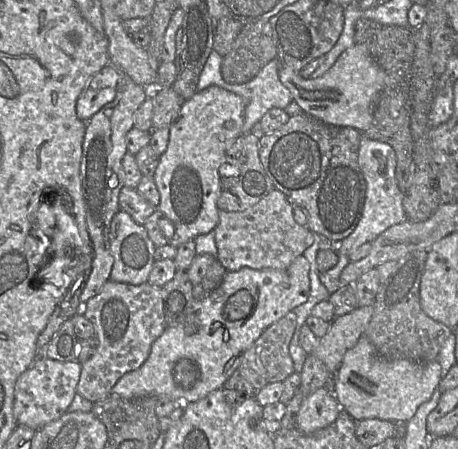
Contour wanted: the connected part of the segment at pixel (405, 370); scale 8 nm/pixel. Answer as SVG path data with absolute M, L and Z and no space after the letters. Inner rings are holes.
M363 335L357 344L345 353L338 371L332 376L331 390L341 409L346 411L354 421L380 419L394 423L407 423L417 409L430 400L441 379L441 365L438 360L416 362L405 358L383 357Z

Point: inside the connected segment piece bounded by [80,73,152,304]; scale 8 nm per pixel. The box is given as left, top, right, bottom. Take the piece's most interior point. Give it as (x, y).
(102, 176)

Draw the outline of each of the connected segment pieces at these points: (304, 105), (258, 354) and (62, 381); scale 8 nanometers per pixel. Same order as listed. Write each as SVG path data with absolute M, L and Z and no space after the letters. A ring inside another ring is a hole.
M362 44L342 52L333 66L318 78L303 78L280 61L278 73L280 81L305 114L329 125L352 127L362 133L372 124L374 106L385 84L385 72Z
M289 312L266 328L261 336L241 356L238 371L255 390L260 390L271 383L283 383L286 378L295 372L294 363L289 353L289 346L295 330L296 315L294 312Z
M48 357L36 358L15 384L13 412L17 424L40 430L66 413L77 393L81 368L80 362L62 362Z

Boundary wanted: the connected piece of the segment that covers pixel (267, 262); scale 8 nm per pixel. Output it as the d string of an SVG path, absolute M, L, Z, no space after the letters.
M276 189L247 210L228 212L219 209L218 215L219 223L214 229L217 260L227 272L236 272L243 267L285 269L314 242L313 233L295 221L293 206Z

